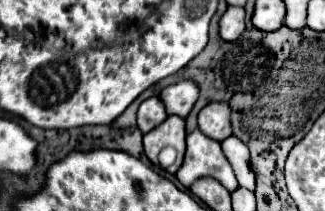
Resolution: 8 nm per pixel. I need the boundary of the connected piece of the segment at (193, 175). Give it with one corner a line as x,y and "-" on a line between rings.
194,130
186,138
186,156
180,170
176,172
176,178
184,188
190,188
194,180
204,176
218,180
228,192
234,192
238,188
234,170
222,156
220,144
204,136
200,130

